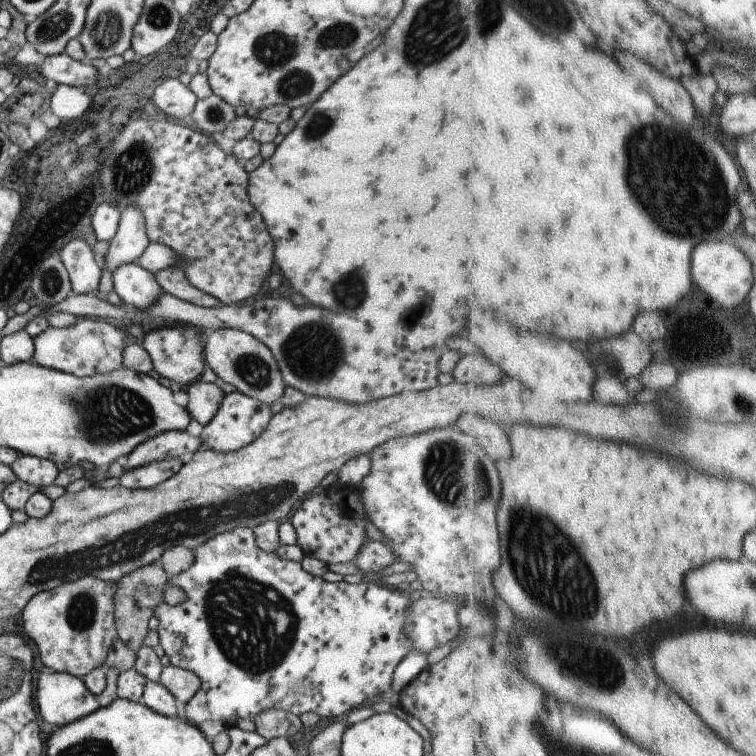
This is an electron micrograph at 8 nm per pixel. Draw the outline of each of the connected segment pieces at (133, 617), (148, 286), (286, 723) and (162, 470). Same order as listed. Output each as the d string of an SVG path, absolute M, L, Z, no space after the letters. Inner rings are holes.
M156 562L135 570L133 573L114 582L117 586L115 594L115 625L118 638L135 653L142 646L142 642L144 642L144 638L148 634L148 620L152 618L155 609L163 601L163 591L169 579L160 562Z
M139 261L122 263L113 272L113 290L124 303L145 311L162 292L154 274L140 266Z
M282 709L262 711L253 718L253 722L256 726L256 733L264 736L268 741L280 737L288 739L302 728L299 716Z
M162 459L129 471L124 471L118 478L119 483L129 489L147 489L168 480L182 468L180 459Z

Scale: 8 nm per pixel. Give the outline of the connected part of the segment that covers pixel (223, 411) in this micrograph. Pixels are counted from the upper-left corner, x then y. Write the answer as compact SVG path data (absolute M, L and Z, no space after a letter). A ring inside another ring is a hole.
M238 391L226 393L214 418L202 428L200 436L203 440L202 448L216 449L218 452L225 453L248 446L256 440L257 436L260 436L271 418L272 412L267 404Z

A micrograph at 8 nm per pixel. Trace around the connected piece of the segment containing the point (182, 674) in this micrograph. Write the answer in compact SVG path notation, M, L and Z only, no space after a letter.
M172 664L163 667L158 681L174 695L174 698L178 700L178 706L184 706L201 685L196 674Z

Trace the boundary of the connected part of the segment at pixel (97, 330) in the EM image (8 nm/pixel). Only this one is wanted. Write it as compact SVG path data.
M80 317L73 325L64 328L49 326L35 339L32 360L46 368L64 370L76 376L92 376L120 369L127 344L132 336L113 324L94 317Z

